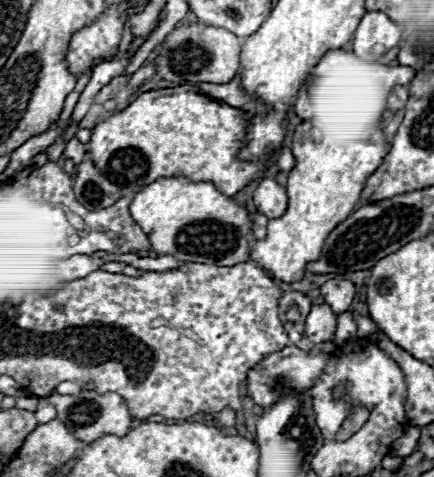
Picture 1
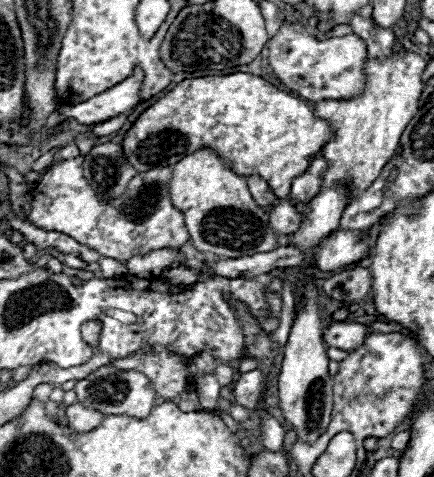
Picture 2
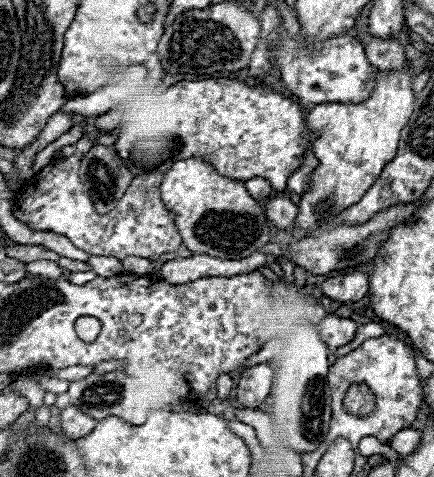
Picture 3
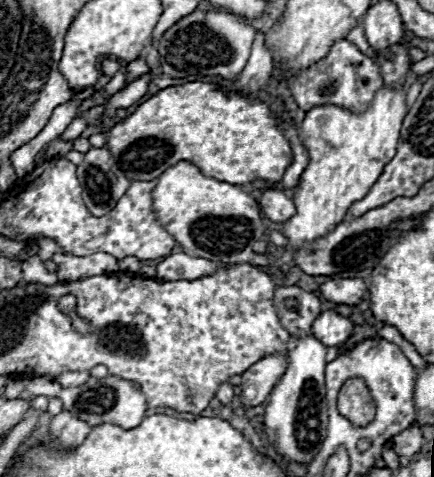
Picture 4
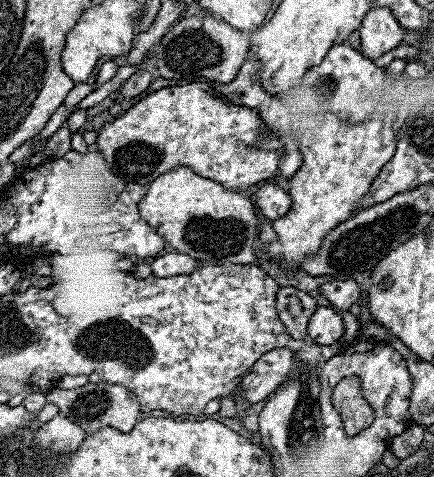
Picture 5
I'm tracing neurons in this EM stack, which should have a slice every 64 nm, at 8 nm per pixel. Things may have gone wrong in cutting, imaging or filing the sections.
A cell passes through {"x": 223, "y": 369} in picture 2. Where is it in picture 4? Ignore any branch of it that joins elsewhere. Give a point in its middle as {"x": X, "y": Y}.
{"x": 227, "y": 393}

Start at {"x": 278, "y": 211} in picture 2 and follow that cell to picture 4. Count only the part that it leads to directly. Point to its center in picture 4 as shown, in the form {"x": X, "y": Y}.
{"x": 279, "y": 209}

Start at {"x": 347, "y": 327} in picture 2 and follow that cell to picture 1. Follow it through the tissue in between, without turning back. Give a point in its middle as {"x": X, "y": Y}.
{"x": 321, "y": 323}

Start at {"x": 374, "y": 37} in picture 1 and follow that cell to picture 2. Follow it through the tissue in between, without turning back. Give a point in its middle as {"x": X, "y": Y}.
{"x": 389, "y": 1}

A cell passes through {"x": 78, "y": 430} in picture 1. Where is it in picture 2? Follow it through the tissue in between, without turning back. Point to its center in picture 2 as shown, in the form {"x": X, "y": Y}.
{"x": 112, "y": 392}

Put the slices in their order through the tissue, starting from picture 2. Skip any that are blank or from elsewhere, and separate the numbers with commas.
2, 3, 4, 5, 1

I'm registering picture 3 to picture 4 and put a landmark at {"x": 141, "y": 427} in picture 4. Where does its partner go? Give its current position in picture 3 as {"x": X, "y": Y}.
{"x": 141, "y": 427}

